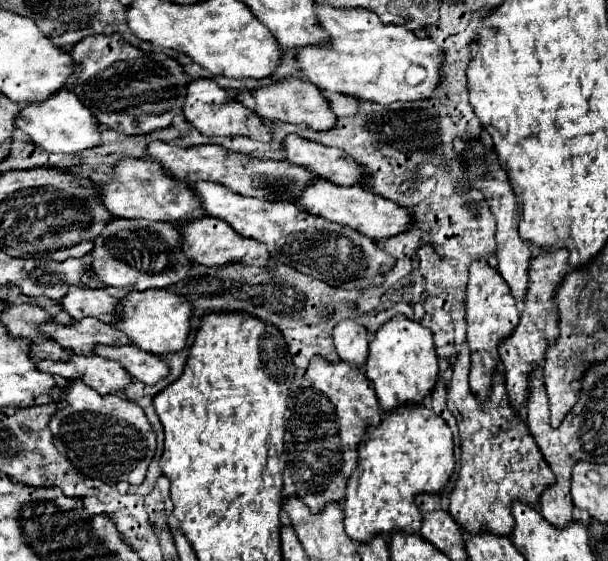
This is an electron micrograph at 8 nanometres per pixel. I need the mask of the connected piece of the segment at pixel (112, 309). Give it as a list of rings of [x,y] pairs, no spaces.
[[[69,287],[69,293],[61,301],[61,305],[77,321],[81,321],[85,317],[95,317],[103,323],[113,323],[113,321],[117,321],[119,297],[111,295],[111,291],[107,287],[105,289]]]

